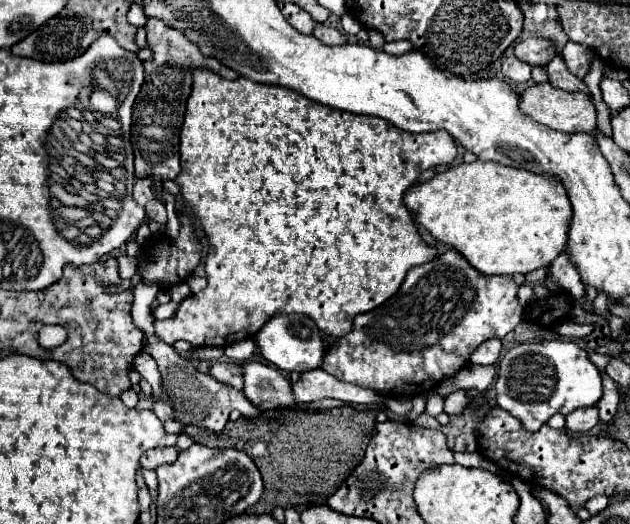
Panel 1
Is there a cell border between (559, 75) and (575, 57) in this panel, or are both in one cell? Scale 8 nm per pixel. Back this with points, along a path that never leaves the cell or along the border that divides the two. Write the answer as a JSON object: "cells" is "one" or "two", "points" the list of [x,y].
{"cells":"two","points":[[560,54],[561,56],[563,56],[563,60],[565,61],[568,71],[576,75],[576,77],[583,78]]}

